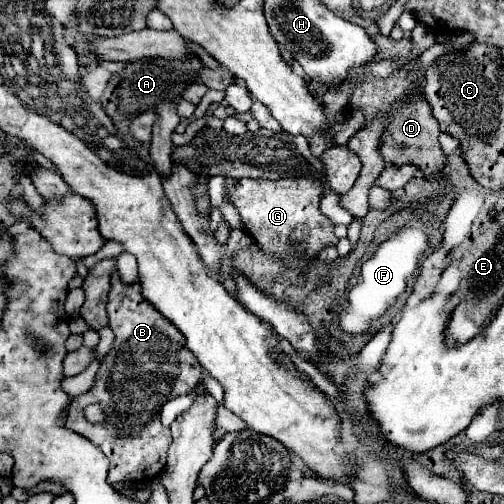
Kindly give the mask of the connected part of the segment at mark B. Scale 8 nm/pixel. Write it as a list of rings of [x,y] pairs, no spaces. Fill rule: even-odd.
[[[114,271],[112,277],[112,289],[108,293],[108,317],[110,317],[110,329],[114,331],[114,343],[112,349],[106,353],[106,357],[100,363],[100,369],[96,373],[94,385],[90,391],[78,395],[70,403],[66,427],[88,441],[92,441],[110,461],[110,471],[108,471],[108,483],[144,483],[154,477],[164,469],[166,465],[166,451],[170,447],[170,427],[164,427],[160,421],[160,407],[166,399],[174,399],[184,393],[192,393],[196,383],[202,377],[202,367],[198,359],[184,347],[184,335],[168,323],[142,295],[140,295],[140,285],[124,285],[118,279],[118,273]],[[98,403],[102,405],[106,413],[104,423],[90,423],[84,417],[84,407]]]

